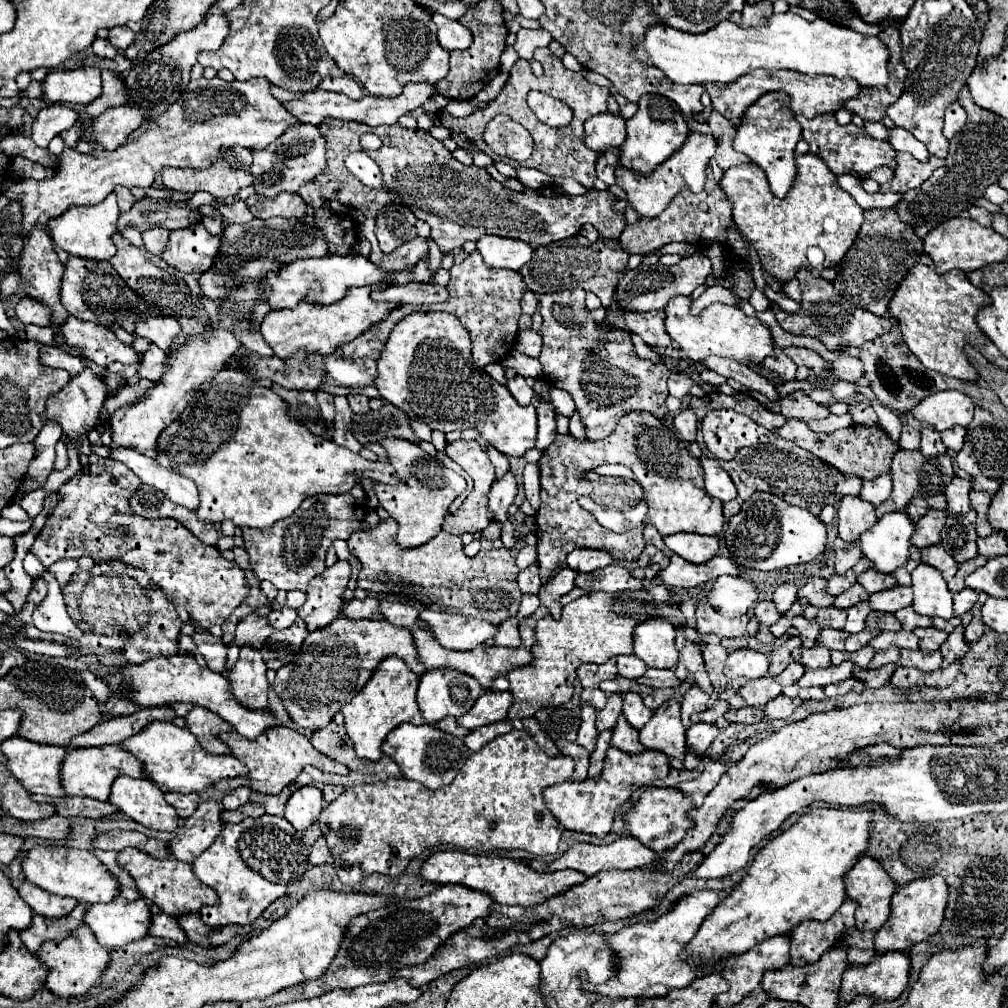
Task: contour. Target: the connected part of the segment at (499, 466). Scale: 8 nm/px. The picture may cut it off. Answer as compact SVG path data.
M486 445L486 453L488 453L490 461L492 461L494 467L496 467L496 477L504 475L504 471L508 471L508 457L506 457L504 453L496 451L492 445Z

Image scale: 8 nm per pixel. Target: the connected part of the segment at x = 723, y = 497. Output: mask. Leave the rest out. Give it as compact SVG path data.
M702 457L700 459L702 467L704 467L704 489L708 491L708 495L718 497L720 501L732 501L736 499L736 487L730 479L730 475L720 467L720 463L716 459L708 459Z

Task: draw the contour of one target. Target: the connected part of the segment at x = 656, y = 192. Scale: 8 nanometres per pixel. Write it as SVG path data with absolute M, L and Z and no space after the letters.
M698 131L688 133L684 145L678 151L674 151L674 155L670 155L664 163L660 163L652 171L652 175L640 177L638 187L634 191L628 191L630 203L634 205L638 215L640 217L660 215L666 209L666 205L674 199L674 195L678 195L682 189L690 189L692 193L700 193L704 189L704 181L706 181L704 169L716 151L716 145L718 145L718 139L710 133L698 133Z

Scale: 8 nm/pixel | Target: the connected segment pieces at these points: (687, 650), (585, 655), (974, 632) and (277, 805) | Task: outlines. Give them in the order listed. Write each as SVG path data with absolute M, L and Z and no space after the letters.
M678 629L678 637L676 637L676 649L680 653L680 661L678 667L674 669L674 673L684 679L684 677L692 677L694 683L706 691L708 695L712 693L712 683L708 683L708 673L704 671L704 659L700 659L700 647L696 643L690 643L682 637L682 629Z
M646 587L638 591L620 591L616 595L604 591L588 593L568 603L562 611L564 615L560 621L554 621L552 617L544 617L538 621L538 641L536 647L530 649L534 653L534 663L508 673L510 691L514 695L508 719L532 717L542 707L558 707L570 701L574 691L576 669L582 663L602 665L610 657L630 655L634 627L652 617L662 617L662 613L656 609L654 597L648 593Z
M980 593L980 599L978 599L978 603L972 607L972 613L974 613L974 619L972 619L972 623L966 627L966 633L964 633L964 639L968 641L968 643L972 643L972 641L976 641L982 633L984 633L984 623L982 623L982 617L980 617L980 607L984 605L984 601L988 599L988 595L984 595L984 593Z
M282 789L278 795L260 795L258 791L252 791L250 801L264 805L268 815L284 815L284 805L288 801L288 797L292 795L292 789Z

